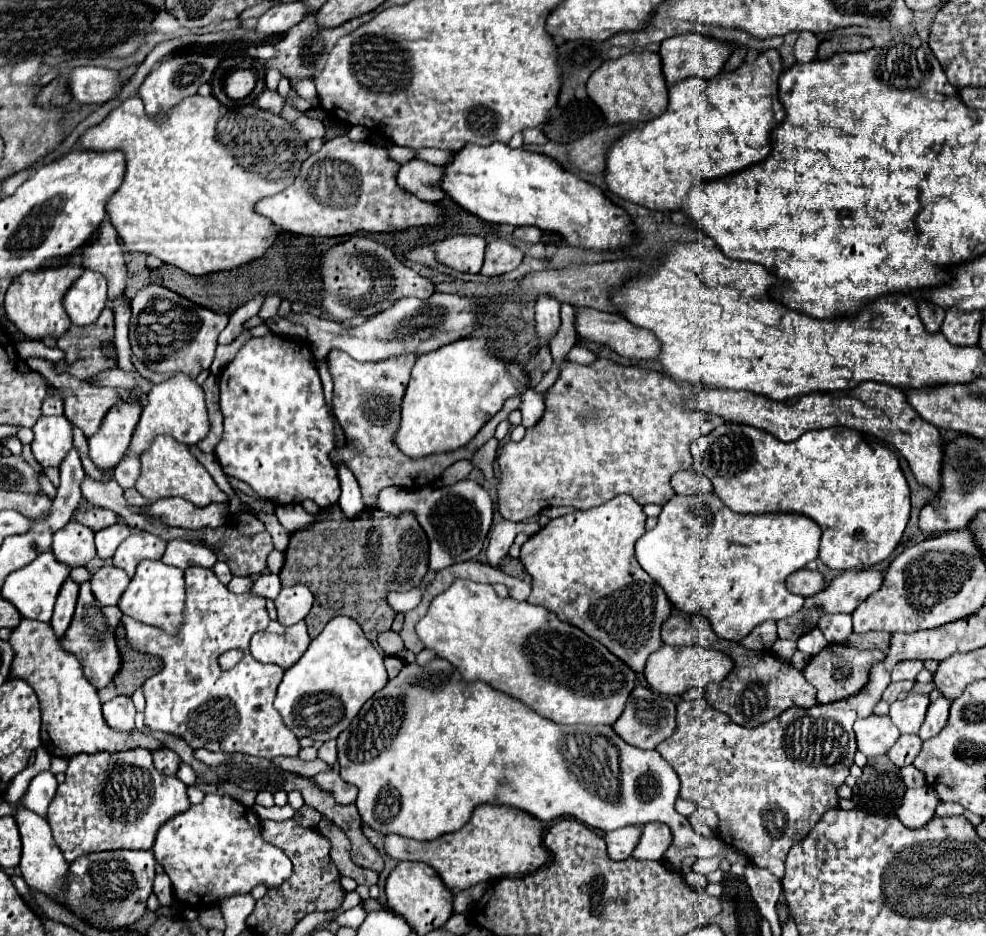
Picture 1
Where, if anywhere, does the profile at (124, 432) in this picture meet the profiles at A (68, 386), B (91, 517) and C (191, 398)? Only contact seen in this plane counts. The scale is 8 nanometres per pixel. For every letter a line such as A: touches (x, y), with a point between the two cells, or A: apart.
A: touches (104, 416)
B: apart
C: touches (134, 428)

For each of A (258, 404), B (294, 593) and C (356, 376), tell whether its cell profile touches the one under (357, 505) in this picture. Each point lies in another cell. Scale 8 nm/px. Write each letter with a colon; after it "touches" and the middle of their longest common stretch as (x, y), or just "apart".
A: touches (339, 486)
B: apart
C: touches (358, 483)

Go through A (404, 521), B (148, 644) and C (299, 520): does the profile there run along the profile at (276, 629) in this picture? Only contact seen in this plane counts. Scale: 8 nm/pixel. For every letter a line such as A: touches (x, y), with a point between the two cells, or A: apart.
A: touches (308, 629)
B: touches (256, 658)
C: apart

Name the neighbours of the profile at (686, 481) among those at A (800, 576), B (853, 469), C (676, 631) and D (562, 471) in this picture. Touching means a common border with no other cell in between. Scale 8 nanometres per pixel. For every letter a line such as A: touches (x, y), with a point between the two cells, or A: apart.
A: apart
B: touches (705, 476)
C: apart
D: touches (674, 474)

